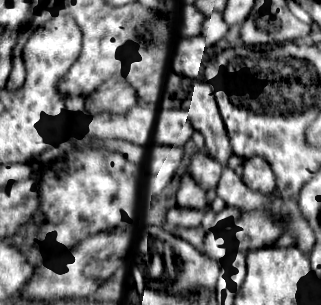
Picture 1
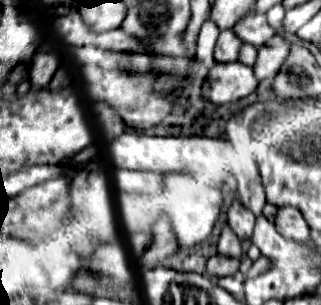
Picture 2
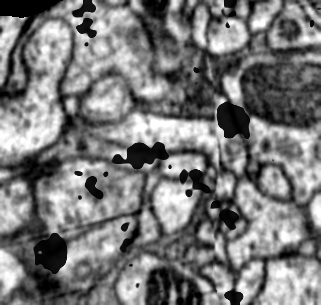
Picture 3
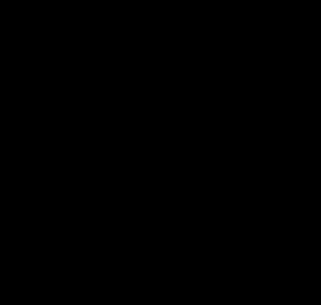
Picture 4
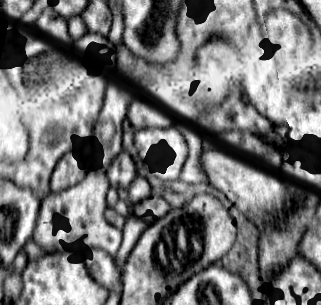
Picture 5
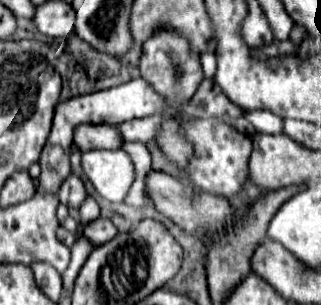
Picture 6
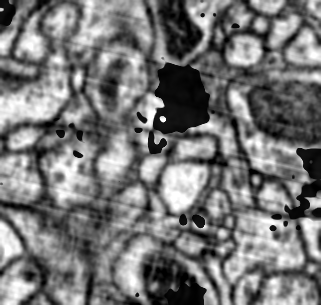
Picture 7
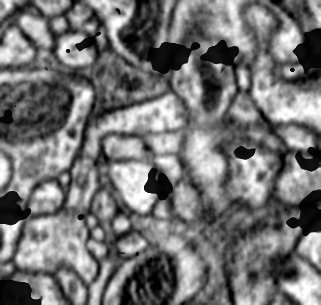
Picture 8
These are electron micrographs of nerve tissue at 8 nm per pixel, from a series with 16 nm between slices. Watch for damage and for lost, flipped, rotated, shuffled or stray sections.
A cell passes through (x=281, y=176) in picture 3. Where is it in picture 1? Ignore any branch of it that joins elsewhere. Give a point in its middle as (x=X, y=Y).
(x=258, y=176)

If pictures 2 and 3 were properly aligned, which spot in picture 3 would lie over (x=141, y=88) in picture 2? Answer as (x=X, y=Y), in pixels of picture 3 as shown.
(x=147, y=64)

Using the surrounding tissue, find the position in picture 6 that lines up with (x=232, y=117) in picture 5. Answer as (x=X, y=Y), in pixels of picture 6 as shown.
(x=203, y=107)

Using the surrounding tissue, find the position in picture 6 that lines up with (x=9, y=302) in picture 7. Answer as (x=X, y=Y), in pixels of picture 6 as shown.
(x=284, y=284)

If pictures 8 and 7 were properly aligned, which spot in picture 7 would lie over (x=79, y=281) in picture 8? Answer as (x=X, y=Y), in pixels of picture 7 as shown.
(x=241, y=281)

